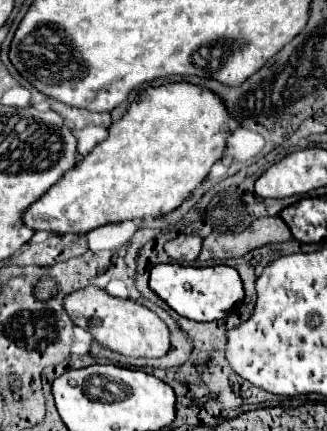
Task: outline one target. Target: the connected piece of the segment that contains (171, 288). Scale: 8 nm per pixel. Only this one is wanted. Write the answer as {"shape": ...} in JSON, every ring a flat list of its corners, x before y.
{"shape":[[178,263,156,265,150,271,150,289,178,315,184,315,194,321,218,321,226,319,236,305,244,299,242,279,236,269,228,265,214,265,214,267,186,267]]}

